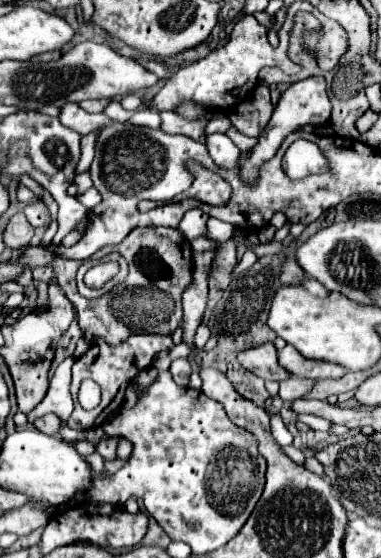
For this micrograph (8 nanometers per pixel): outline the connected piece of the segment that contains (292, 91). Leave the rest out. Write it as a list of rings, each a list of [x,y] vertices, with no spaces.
[[[310,76],[310,78],[304,78],[304,80],[298,80],[298,82],[290,84],[282,92],[268,126],[264,128],[264,132],[258,138],[258,144],[250,152],[250,160],[248,160],[250,162],[250,170],[256,170],[258,164],[262,164],[264,160],[270,160],[276,154],[276,150],[282,144],[282,140],[290,132],[300,128],[302,124],[326,124],[328,120],[330,120],[330,100],[328,100],[328,94],[326,94],[324,78]]]

